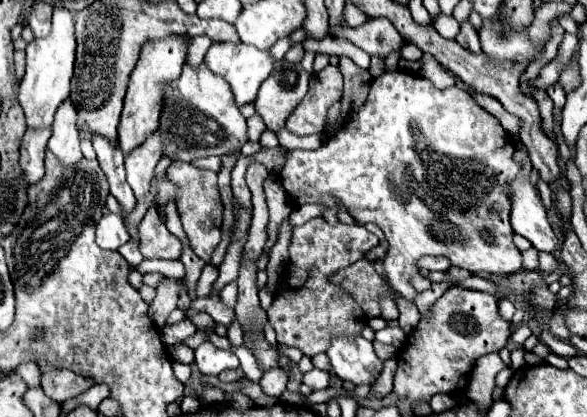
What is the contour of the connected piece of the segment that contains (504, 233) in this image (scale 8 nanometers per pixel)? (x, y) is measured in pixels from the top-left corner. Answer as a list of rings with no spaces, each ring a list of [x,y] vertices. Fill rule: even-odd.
[[[393,70],[393,72],[385,72],[379,78],[375,78],[371,82],[369,88],[369,96],[367,100],[361,104],[361,108],[357,110],[357,114],[353,118],[349,118],[345,122],[345,126],[341,130],[337,130],[337,134],[333,134],[331,138],[325,140],[325,144],[317,150],[291,150],[287,154],[287,162],[285,168],[279,172],[281,184],[287,190],[287,194],[291,196],[293,202],[297,204],[307,204],[307,202],[319,202],[329,206],[329,210],[323,214],[323,218],[327,222],[337,222],[337,202],[343,202],[345,208],[349,210],[349,214],[359,220],[359,222],[375,222],[387,242],[389,242],[389,250],[385,256],[385,272],[387,272],[387,282],[405,298],[405,300],[414,301],[418,293],[411,285],[411,276],[418,273],[417,260],[421,256],[447,256],[453,266],[465,268],[469,272],[487,272],[487,274],[513,274],[521,270],[521,252],[515,248],[513,244],[513,230],[509,224],[509,200],[507,200],[507,188],[509,182],[517,176],[517,172],[521,170],[515,162],[513,162],[513,152],[515,152],[515,144],[511,142],[511,136],[501,128],[499,120],[493,118],[487,110],[483,110],[473,96],[463,88],[463,86],[453,86],[447,90],[437,90],[429,80],[411,74],[411,72],[403,72],[403,70]]]

